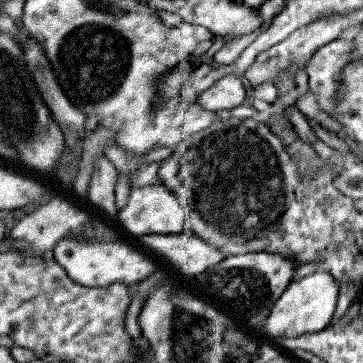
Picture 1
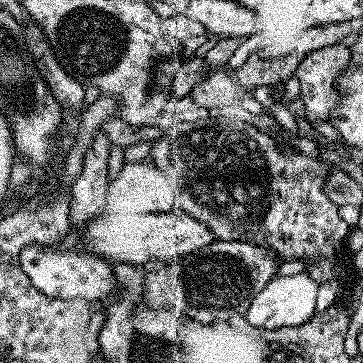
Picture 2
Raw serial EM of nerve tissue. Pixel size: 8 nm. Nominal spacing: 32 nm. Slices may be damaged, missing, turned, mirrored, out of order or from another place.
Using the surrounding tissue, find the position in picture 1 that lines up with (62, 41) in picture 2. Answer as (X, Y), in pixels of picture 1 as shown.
(64, 63)

